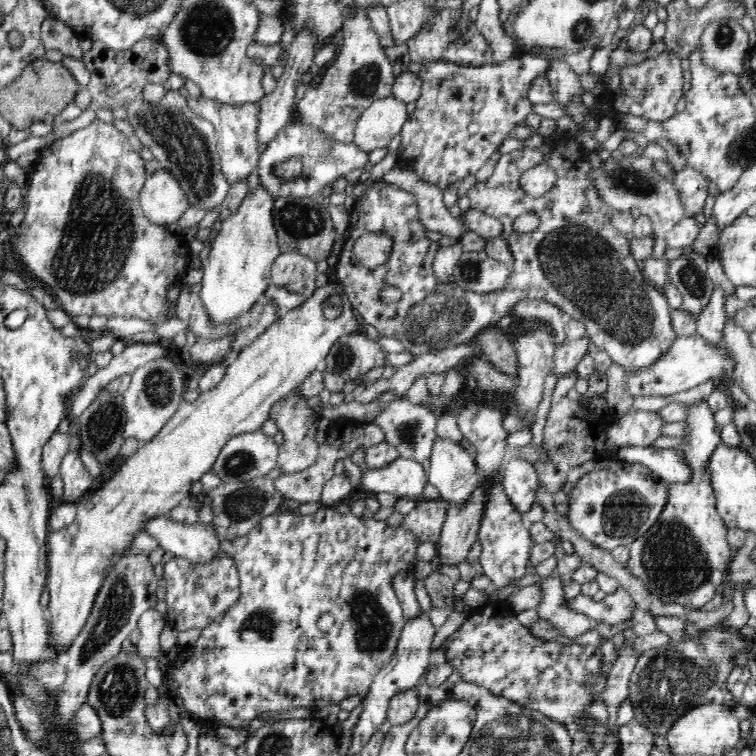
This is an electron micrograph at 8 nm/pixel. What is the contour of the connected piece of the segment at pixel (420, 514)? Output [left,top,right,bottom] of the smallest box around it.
[402,496,450,543]

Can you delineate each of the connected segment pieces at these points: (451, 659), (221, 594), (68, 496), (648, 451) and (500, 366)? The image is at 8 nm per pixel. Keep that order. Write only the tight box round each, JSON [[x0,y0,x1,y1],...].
[[444,601,606,752],[163,552,239,632],[60,450,92,503],[618,446,693,484],[474,326,518,378]]

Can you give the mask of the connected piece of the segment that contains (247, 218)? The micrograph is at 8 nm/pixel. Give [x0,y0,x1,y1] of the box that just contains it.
[199,188,280,321]

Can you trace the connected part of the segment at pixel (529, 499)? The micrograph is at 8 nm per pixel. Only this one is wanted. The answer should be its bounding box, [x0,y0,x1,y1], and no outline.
[503,457,539,515]

